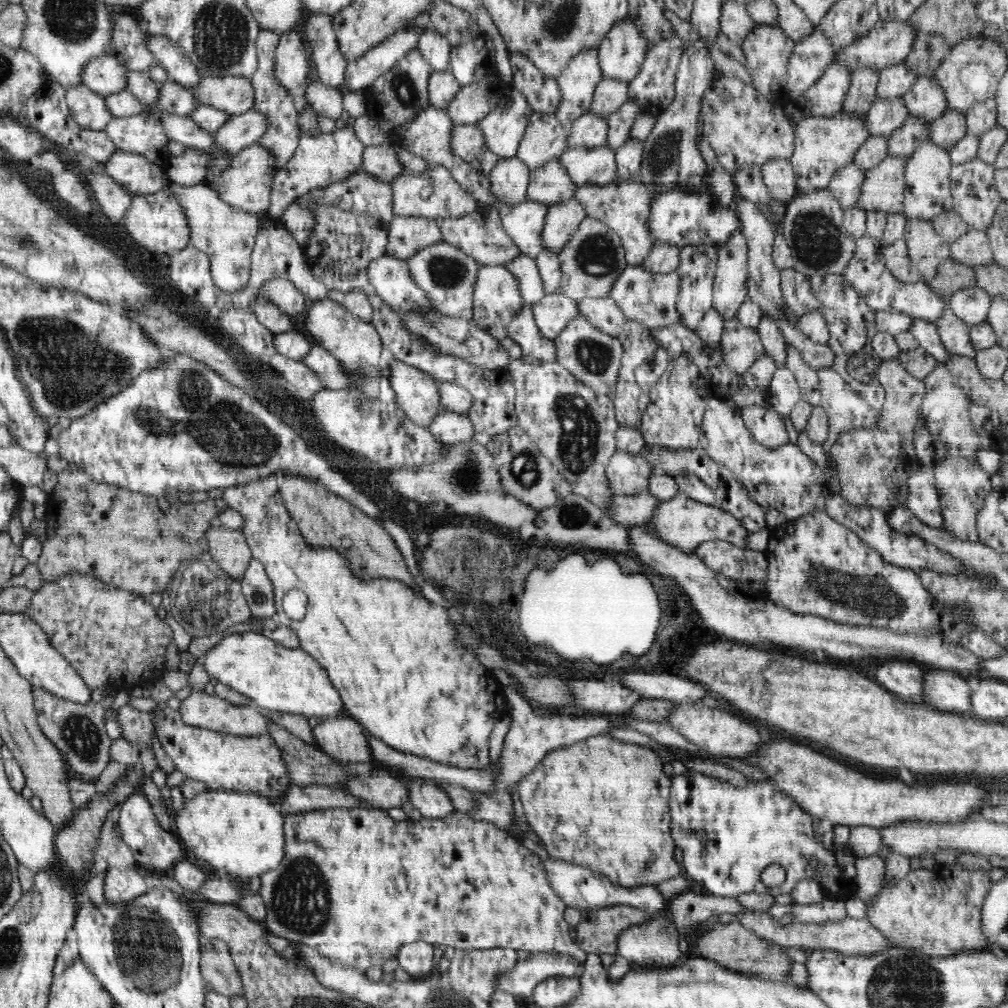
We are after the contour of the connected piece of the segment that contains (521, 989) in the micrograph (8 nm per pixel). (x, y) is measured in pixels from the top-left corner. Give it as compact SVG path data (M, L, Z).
M531 953L525 961L500 974L496 978L496 990L512 993L526 1000L534 992L534 986L546 978L578 978L584 974L584 965L564 954Z

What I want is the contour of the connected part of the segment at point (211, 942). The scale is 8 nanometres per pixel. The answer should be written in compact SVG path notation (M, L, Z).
M200 934L201 957L200 970L204 982L210 982L218 993L230 998L232 995L243 996L243 982L234 959L231 957L230 947L216 937Z

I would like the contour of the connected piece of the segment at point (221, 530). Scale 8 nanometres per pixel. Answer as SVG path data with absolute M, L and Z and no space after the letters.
M221 525L208 528L205 535L208 557L217 562L228 576L240 583L248 562L253 559L244 533Z

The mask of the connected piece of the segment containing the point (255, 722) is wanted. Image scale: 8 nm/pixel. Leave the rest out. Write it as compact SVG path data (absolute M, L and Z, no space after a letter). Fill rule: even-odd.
M198 659L189 675L188 684L191 687L190 695L184 698L179 708L182 721L192 727L205 728L218 733L234 734L236 736L258 736L269 734L268 718L254 705L233 706L218 695L207 694L205 686L211 682L212 678L202 666L202 660Z

